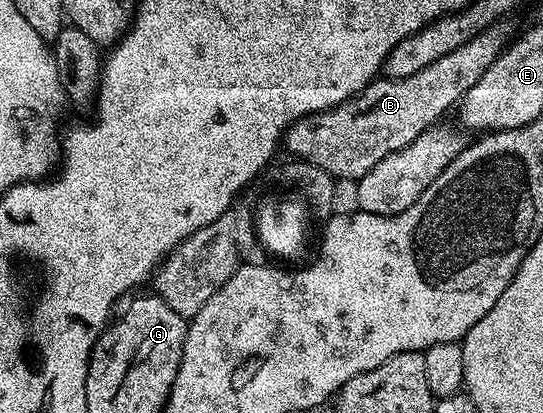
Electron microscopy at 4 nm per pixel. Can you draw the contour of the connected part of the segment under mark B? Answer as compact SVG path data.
M487 25L458 49L430 62L430 66L418 70L418 74L410 74L410 78L371 80L359 94L338 107L294 121L282 137L283 147L288 147L293 157L307 164L322 166L322 170L337 181L361 180L382 162L382 158L386 158L386 154L410 146L418 134L441 121L443 115L482 78L506 47L508 30L502 25Z

